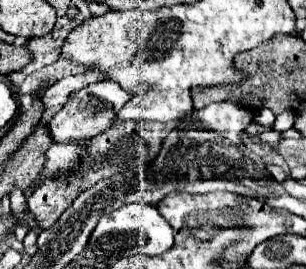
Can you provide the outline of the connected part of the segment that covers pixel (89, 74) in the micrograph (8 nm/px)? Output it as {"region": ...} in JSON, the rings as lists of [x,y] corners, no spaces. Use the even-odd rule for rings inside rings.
{"region":[[[87,70],[87,72],[75,74],[75,76],[65,76],[63,80],[49,86],[41,94],[47,116],[53,116],[57,110],[61,110],[61,106],[69,100],[69,94],[81,90],[81,86],[89,86],[93,82],[99,82],[99,80],[105,80],[105,74],[101,74],[101,70],[99,72],[97,70]]]}

